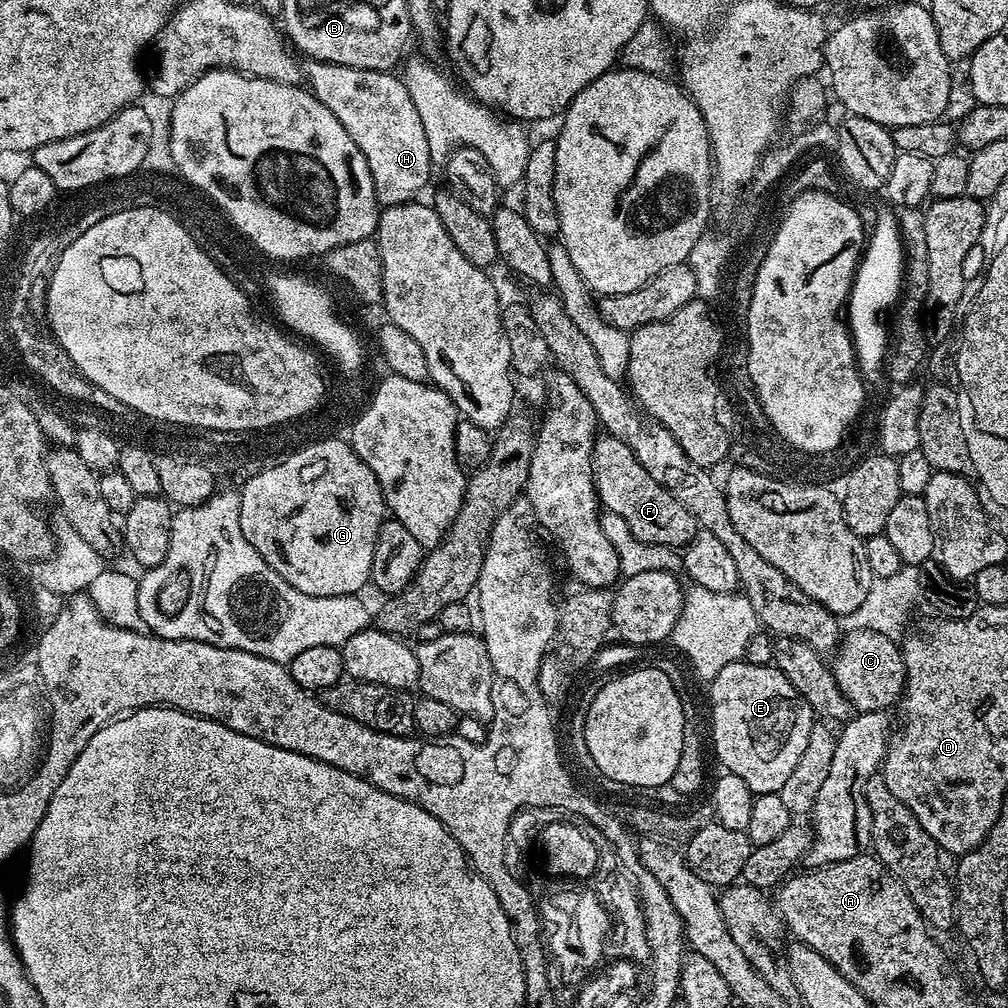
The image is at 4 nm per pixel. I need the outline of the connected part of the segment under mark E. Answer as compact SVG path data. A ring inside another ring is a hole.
M737 662L726 666L710 682L712 688L712 744L727 771L738 774L753 794L779 792L792 773L814 723L812 707L780 672L779 667Z

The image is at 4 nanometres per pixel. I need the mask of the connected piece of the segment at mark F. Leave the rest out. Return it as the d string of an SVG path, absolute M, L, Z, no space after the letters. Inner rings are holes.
M604 434L599 437L592 451L592 476L596 480L596 494L607 511L626 518L626 526L636 538L647 544L665 544L673 550L683 549L690 543L698 531L694 514L670 494L634 458L634 450L618 438Z

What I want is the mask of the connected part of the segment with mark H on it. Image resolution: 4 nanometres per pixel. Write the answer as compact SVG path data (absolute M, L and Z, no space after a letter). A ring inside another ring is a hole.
M309 59L303 65L302 72L306 77L307 87L312 95L322 102L342 122L346 134L362 150L362 158L366 158L366 166L370 166L370 178L374 182L376 203L380 206L393 204L410 204L417 199L416 196L428 184L428 175L432 172L434 161L430 154L430 142L426 142L426 130L422 130L422 121L418 116L417 107L404 85L403 79L391 71L362 70L361 68L347 68L331 64L325 60Z

